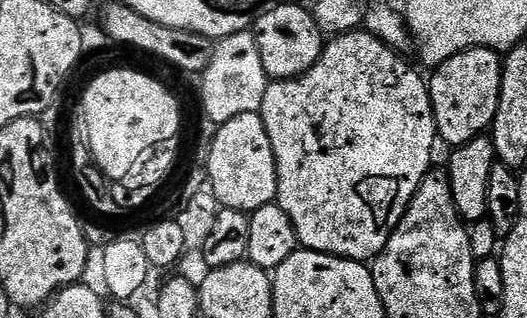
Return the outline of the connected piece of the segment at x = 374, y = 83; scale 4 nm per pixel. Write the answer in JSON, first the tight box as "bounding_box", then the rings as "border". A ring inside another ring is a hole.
{"bounding_box":[258,31,437,262],"border":[[[352,31],[332,36],[323,46],[321,59],[309,71],[300,77],[288,81],[271,81],[265,91],[265,99],[261,103],[258,114],[263,118],[265,131],[269,135],[269,143],[273,147],[273,155],[277,163],[277,204],[283,208],[285,215],[295,225],[295,234],[304,249],[312,249],[318,253],[328,253],[334,257],[348,257],[350,261],[370,262],[379,256],[379,252],[387,246],[391,232],[399,226],[405,215],[413,195],[418,191],[419,184],[428,173],[432,172],[431,152],[437,146],[435,116],[431,102],[431,90],[425,77],[422,77],[407,61],[398,57],[394,48],[388,47],[380,37],[374,37],[366,31]]]}

